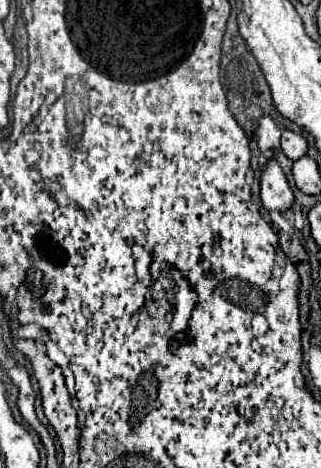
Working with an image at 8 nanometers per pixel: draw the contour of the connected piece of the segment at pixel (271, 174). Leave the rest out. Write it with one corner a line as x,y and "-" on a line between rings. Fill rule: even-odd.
267,161
267,167
261,171
261,201
267,211
287,211
295,197
281,171
277,161

